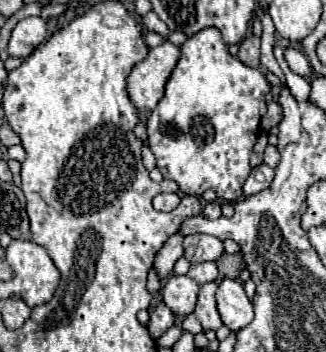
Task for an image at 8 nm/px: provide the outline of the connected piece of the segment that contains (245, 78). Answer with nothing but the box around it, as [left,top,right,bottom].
[148,28,270,202]

